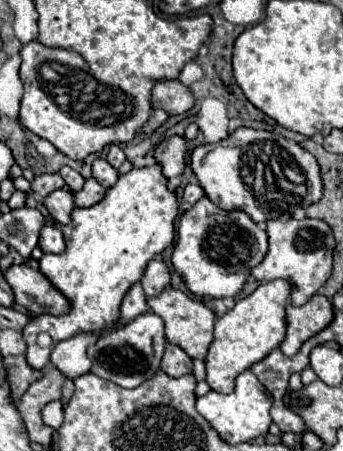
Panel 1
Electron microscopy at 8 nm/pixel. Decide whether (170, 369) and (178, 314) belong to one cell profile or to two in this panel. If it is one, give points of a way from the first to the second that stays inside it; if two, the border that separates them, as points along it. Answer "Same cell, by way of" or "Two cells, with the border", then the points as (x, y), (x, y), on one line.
Two cells, with the border (168, 342), (179, 345), (194, 360)

